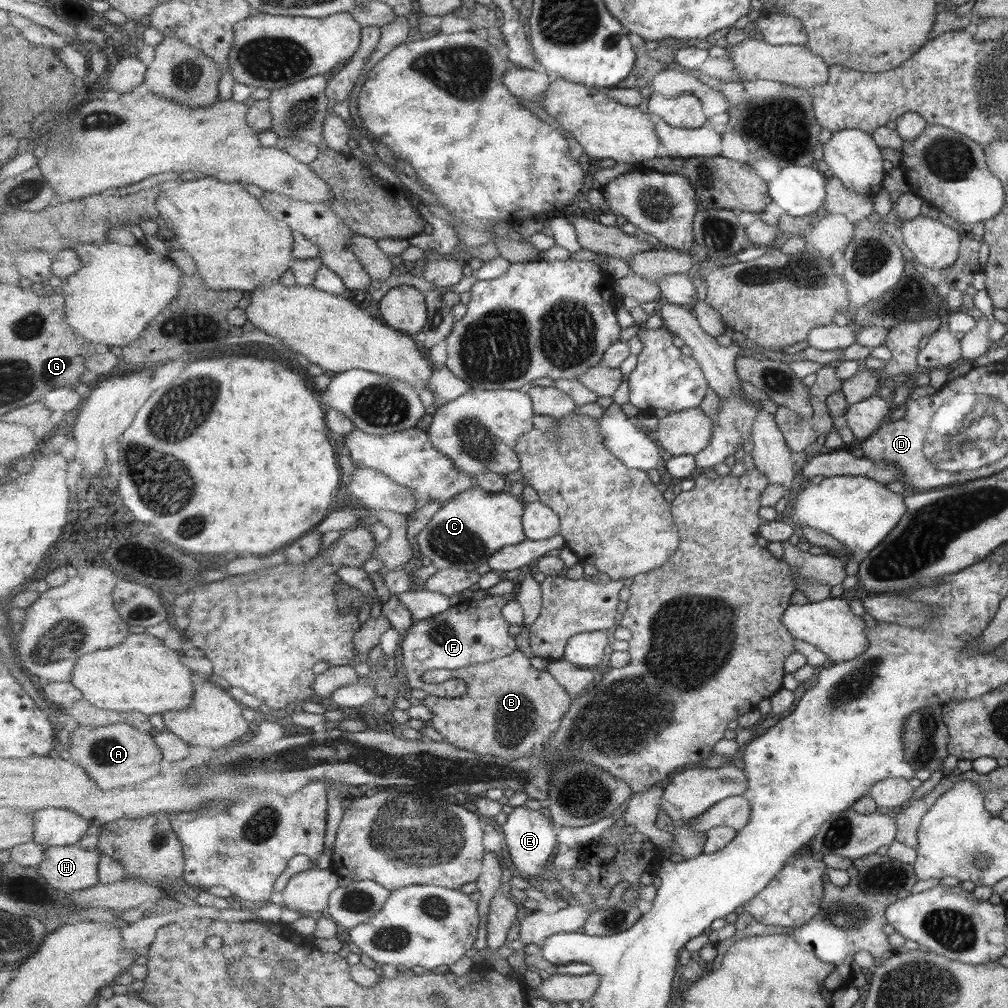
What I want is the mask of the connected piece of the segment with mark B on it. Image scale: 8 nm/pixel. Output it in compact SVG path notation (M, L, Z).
M518 650L509 656L477 666L457 670L433 669L423 675L423 680L429 684L458 682L467 686L467 692L463 697L449 699L428 695L422 702L433 712L432 728L445 741L465 751L495 755L507 760L542 754L545 744L552 738L553 732L559 731L559 726L562 725L563 719L574 703L567 689L563 688L547 670L533 668L529 656L525 656Z

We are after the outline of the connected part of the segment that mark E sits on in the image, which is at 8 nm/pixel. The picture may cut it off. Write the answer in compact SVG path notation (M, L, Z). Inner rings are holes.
M521 805L510 810L510 816L502 828L508 853L519 872L527 874L529 877L541 876L554 856L553 852L558 843L558 826L549 818L545 818L541 812L529 810L527 806Z

